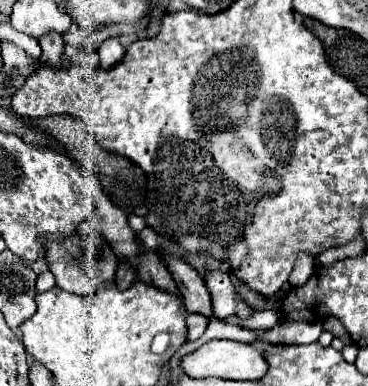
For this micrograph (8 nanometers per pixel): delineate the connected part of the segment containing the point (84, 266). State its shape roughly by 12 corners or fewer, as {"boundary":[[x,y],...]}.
{"boundary":[[102,236],[48,242],[58,288],[94,296],[118,258]]}

